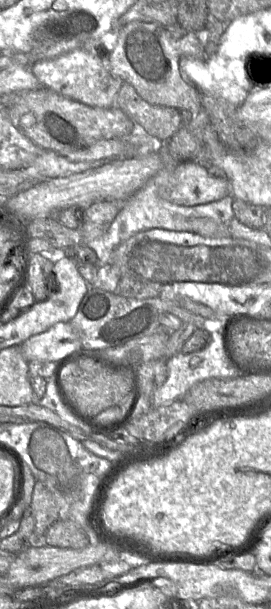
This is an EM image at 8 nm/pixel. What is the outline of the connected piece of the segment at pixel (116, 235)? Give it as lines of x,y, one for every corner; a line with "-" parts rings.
162,169
157,175
150,179
135,196
122,206
109,229
102,236
83,244
95,251
100,264
110,264
113,251
125,240
133,235
154,228
172,231
198,232
207,220
227,224
235,217
233,202
234,198
229,195
221,200
202,205
182,205
163,200
159,196
159,188
170,181
170,170

